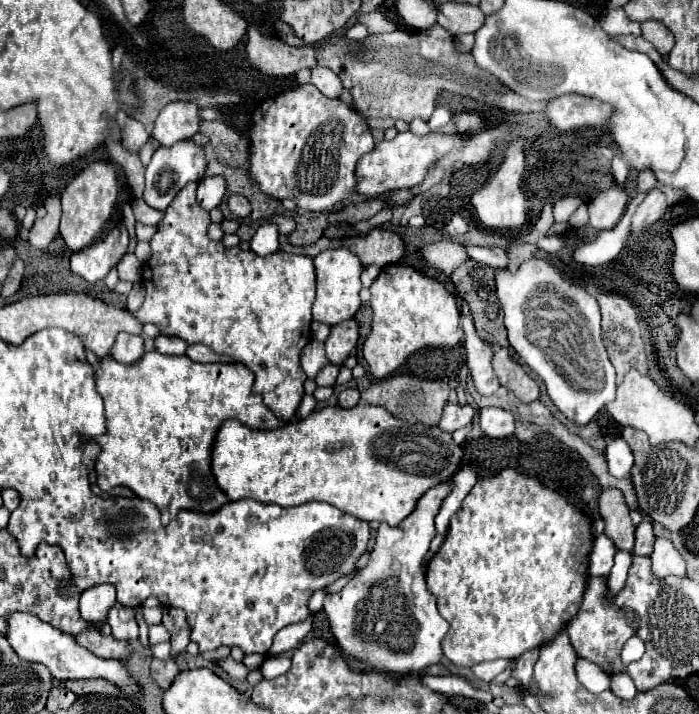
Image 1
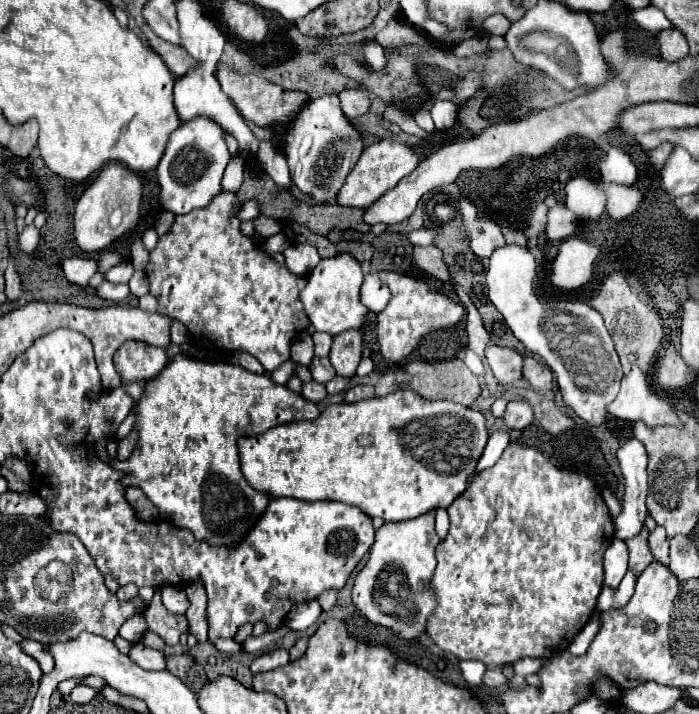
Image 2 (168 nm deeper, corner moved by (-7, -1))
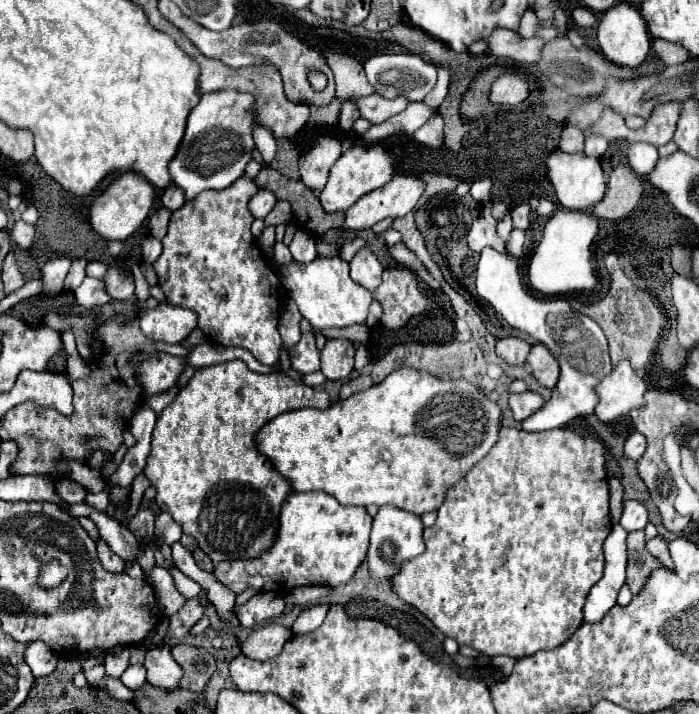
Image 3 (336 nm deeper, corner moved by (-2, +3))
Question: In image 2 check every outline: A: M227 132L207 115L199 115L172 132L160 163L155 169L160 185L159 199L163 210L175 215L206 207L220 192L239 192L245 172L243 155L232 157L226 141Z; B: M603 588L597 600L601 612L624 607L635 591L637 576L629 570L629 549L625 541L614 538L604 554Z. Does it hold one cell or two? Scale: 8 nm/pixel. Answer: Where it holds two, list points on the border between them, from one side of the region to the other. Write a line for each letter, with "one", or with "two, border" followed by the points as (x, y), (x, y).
A: two, border (233, 157), (227, 163), (220, 181), (223, 191)
B: two, border (629, 570), (614, 589), (603, 586)

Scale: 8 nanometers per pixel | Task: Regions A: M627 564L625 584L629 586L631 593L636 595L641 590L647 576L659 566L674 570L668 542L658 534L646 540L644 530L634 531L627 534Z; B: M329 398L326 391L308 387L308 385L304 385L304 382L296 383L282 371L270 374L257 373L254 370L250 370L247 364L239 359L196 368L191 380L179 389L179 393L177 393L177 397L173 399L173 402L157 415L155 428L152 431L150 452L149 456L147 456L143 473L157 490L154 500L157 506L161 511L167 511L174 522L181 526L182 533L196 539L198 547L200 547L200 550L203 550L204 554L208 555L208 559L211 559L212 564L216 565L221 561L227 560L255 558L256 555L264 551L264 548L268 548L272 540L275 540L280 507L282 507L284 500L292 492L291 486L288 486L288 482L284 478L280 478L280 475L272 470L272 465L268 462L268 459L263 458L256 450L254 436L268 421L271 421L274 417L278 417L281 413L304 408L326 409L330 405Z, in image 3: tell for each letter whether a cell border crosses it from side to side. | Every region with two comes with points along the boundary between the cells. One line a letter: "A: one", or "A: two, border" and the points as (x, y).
A: two, border (646, 540), (645, 547), (661, 565)
B: one

